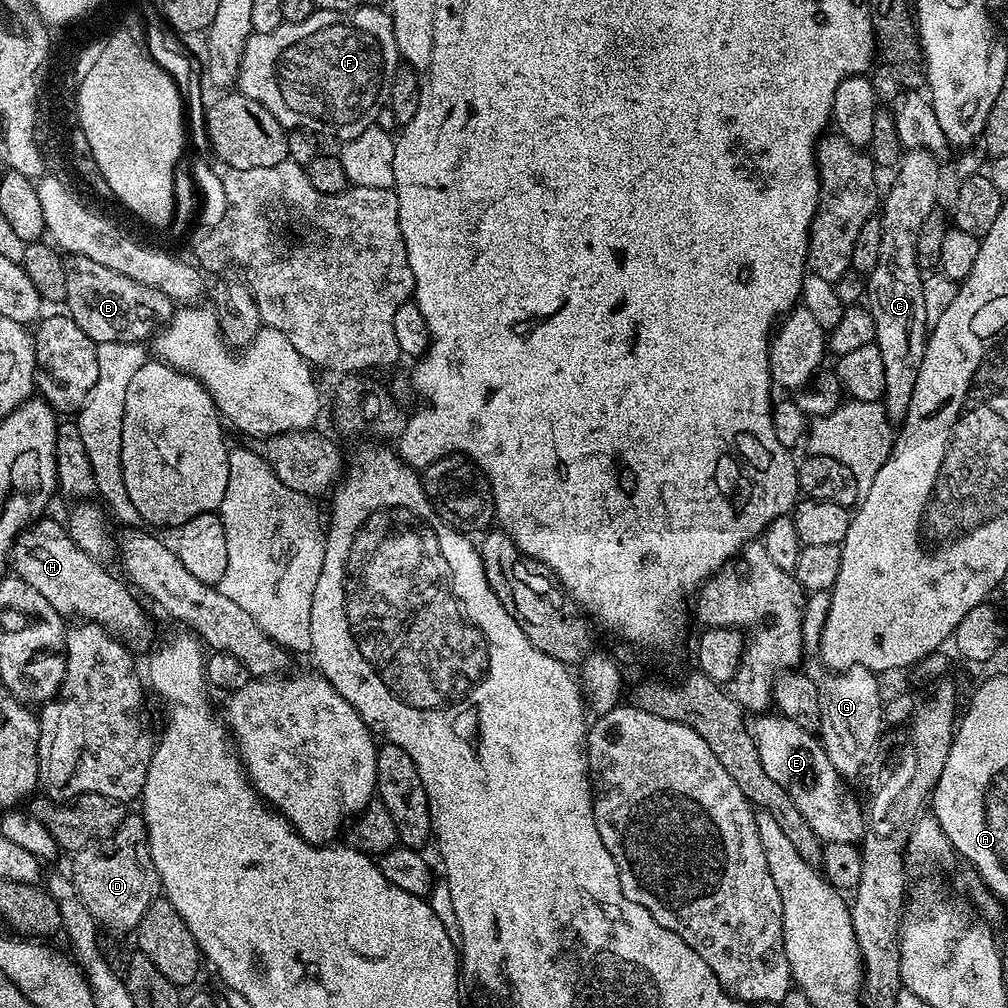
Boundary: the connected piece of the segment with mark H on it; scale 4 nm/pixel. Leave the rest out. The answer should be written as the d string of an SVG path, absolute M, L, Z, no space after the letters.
M41 518L28 525L16 537L10 553L11 571L22 578L22 582L34 586L34 590L38 590L38 594L42 594L42 598L46 598L60 616L76 616L72 618L100 624L133 653L147 653L153 647L152 620L132 597L134 594L129 585L119 575L111 576L101 561L86 554L73 542L63 523L48 519Z

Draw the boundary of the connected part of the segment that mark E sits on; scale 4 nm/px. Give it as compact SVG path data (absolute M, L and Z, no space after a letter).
M779 714L757 715L751 721L750 727L754 742L758 746L758 758L762 762L762 770L766 770L766 774L770 774L770 778L774 778L774 782L778 782L778 786L782 786L782 790L786 790L786 794L790 794L794 806L798 806L802 818L806 818L810 830L814 830L814 834L818 834L820 841L830 844L856 844L863 841L864 813L861 801L859 799L856 801L844 789L845 781L838 770L831 765L821 741L813 733L802 730L802 726L798 726L798 722L790 722L785 716Z

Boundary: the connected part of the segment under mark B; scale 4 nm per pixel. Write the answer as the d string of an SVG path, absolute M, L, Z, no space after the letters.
M68 256L64 261L66 270L66 305L67 315L72 317L78 326L97 344L106 342L122 342L123 344L138 344L148 342L155 337L157 331L167 321L171 320L174 311L174 301L162 290L154 286L144 286L142 282L136 282L134 278L128 278L126 274L120 274L118 270L112 270L110 266L102 266L99 262L93 262L91 258L81 256Z

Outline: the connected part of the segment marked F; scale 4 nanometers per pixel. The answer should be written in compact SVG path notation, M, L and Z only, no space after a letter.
M380 6L374 8L355 8L349 12L335 12L334 10L321 8L312 12L310 18L306 18L306 22L283 23L278 26L278 30L274 30L270 34L253 32L248 37L248 41L244 43L244 49L242 50L238 91L246 98L254 98L254 102L262 102L262 106L266 106L266 110L270 110L270 114L274 114L274 118L278 118L278 122L286 130L305 128L324 138L327 138L327 136L337 136L337 141L340 142L352 140L358 134L362 134L362 130L373 127L379 121L380 111L388 103L390 82L394 78L397 67L402 60L396 45L396 39L394 38L394 26L392 25L391 15L385 9L383 12L382 8Z

